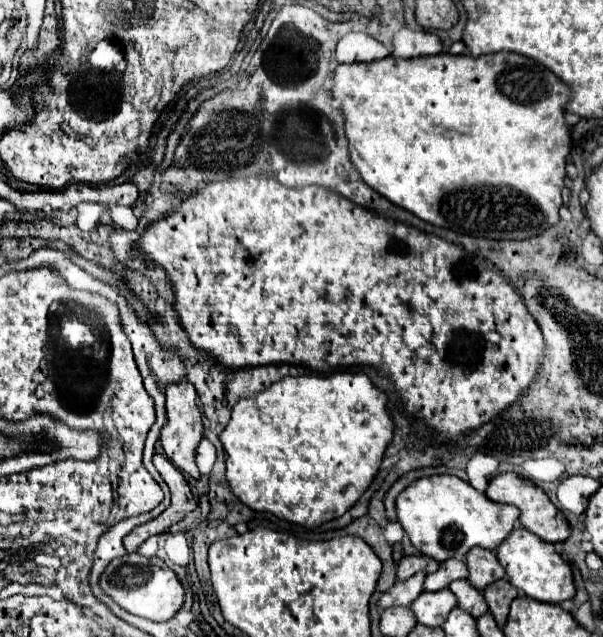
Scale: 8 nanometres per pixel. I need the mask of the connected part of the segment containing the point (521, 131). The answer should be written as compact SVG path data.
M497 52L497 54L483 54L479 58L467 54L435 54L423 58L409 58L399 60L393 56L373 60L373 62L357 62L357 64L339 64L333 76L333 98L341 98L341 110L345 116L345 136L349 142L349 156L353 166L357 168L359 176L367 186L377 190L389 202L399 208L405 208L419 216L425 222L431 222L441 228L455 230L459 234L475 236L475 238L489 238L489 240L525 240L533 234L541 234L553 224L559 222L559 206L563 204L563 178L565 178L565 158L571 148L571 132L565 124L565 102L569 98L569 88L559 82L559 78L549 72L545 66L533 62L531 58L523 58L521 54L513 52Z

